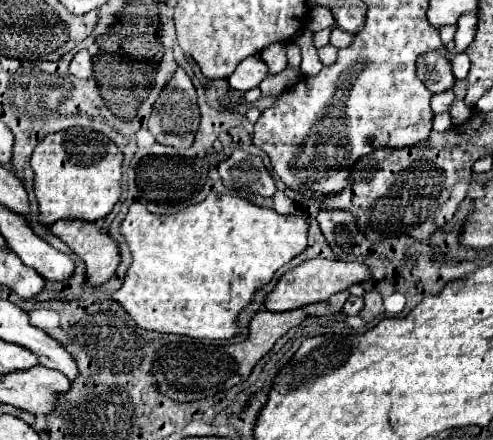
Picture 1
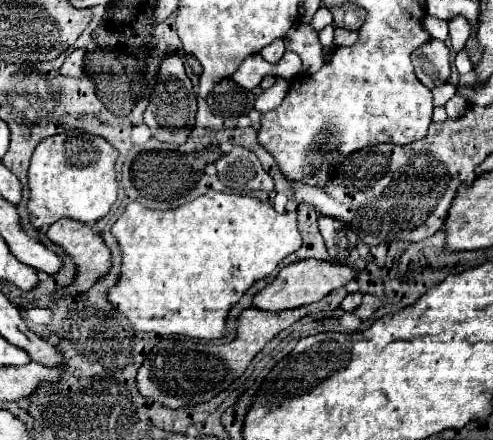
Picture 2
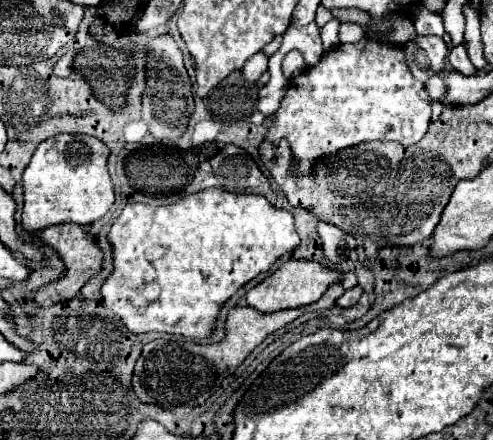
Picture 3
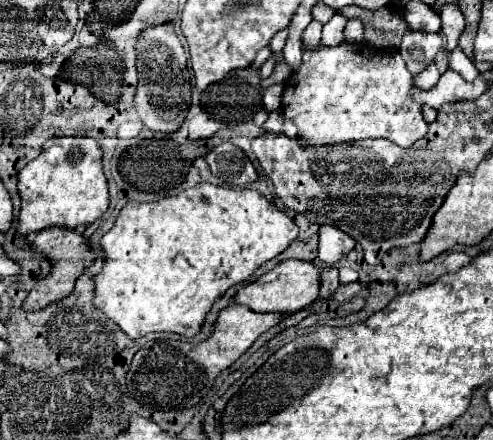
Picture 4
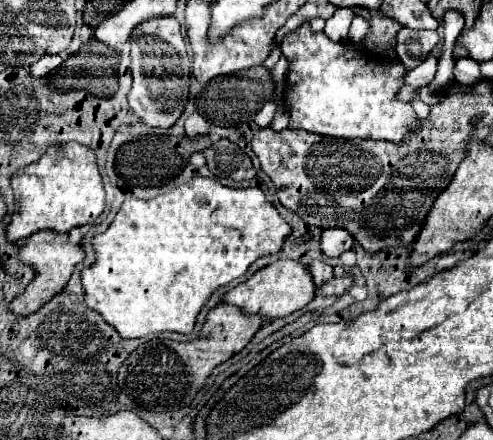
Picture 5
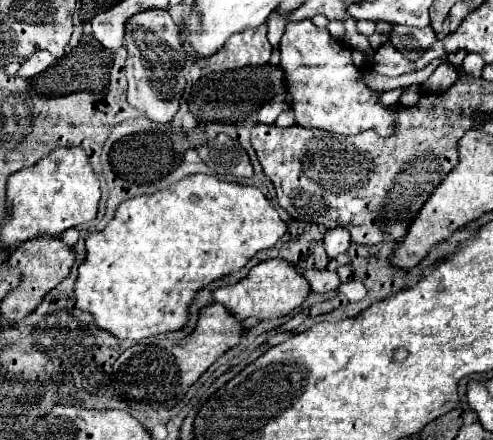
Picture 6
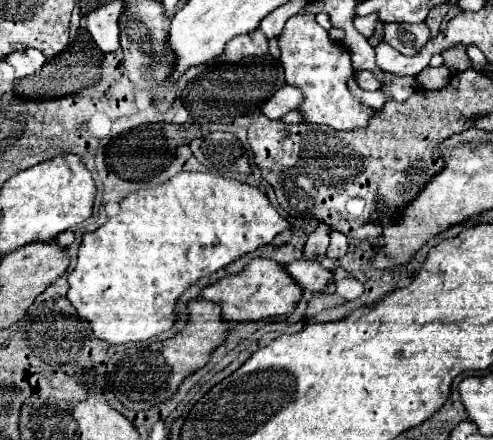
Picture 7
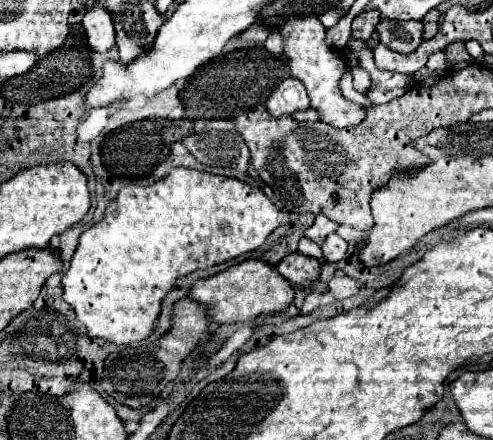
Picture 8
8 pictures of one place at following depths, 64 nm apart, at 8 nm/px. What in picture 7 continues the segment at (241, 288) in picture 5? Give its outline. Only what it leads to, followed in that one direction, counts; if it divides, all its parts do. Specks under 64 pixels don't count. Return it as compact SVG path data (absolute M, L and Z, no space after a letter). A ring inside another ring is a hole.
M254 258L238 274L224 276L214 284L204 286L200 294L210 302L220 304L226 322L250 322L290 314L300 300L302 288L284 272L282 264L266 258Z

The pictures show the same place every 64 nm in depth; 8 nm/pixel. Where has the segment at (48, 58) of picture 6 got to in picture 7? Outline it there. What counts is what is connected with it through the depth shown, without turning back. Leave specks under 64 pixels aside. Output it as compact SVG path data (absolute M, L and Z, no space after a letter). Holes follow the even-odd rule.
M22 50L22 52L8 54L4 62L18 70L18 78L24 78L28 74L34 74L46 62L46 56L36 50Z

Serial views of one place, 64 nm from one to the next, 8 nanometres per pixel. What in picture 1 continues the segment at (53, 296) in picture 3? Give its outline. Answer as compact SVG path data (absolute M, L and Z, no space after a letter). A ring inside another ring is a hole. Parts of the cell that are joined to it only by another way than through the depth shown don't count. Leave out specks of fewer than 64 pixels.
M60 220L50 226L50 232L66 242L66 246L86 264L84 284L100 286L112 278L120 264L120 254L116 242L94 222Z

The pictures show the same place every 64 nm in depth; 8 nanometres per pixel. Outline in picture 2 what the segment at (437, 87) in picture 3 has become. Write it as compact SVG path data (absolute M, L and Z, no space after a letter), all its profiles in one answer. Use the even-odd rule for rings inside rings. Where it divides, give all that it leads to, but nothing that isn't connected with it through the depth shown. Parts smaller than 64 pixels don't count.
M440 84L440 88L432 88L434 106L444 106L454 96L454 84Z

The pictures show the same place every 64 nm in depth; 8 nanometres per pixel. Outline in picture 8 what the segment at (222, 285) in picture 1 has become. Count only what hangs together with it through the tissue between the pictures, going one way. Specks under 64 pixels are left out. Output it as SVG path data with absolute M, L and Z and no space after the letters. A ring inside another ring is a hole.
M172 168L168 176L148 186L130 184L120 188L116 206L116 212L104 214L100 222L82 232L70 268L62 276L62 298L88 328L88 334L116 344L138 342L152 334L160 302L178 276L252 252L264 244L272 230L288 224L288 214L276 208L262 190L238 178L190 168Z

